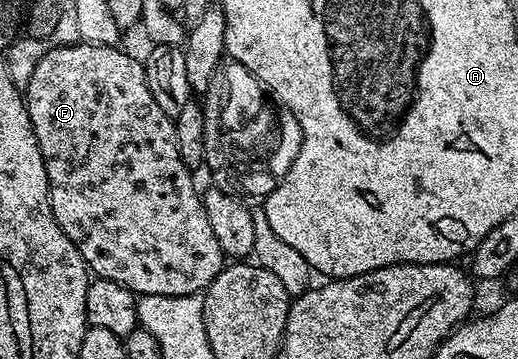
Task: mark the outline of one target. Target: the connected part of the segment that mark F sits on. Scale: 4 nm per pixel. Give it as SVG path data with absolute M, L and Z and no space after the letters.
M79 41L51 46L36 61L36 69L32 69L32 77L24 85L24 98L28 117L32 121L32 129L36 133L36 141L40 145L42 160L50 182L50 204L54 220L64 229L68 241L76 245L80 257L87 268L97 278L111 279L134 292L135 296L144 295L196 295L205 292L209 283L221 273L224 266L224 256L220 249L220 241L216 241L216 233L212 233L212 225L208 221L208 213L202 204L200 191L194 188L191 168L184 165L178 152L178 142L174 132L174 120L156 105L156 97L148 89L146 69L130 55L118 51L117 46L106 46Z

